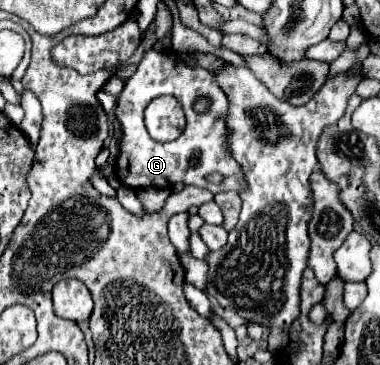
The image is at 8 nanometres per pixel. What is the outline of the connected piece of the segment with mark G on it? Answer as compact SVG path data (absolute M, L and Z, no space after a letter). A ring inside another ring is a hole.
M149 50L143 60L139 62L137 72L125 82L125 90L119 96L115 116L121 124L121 140L119 140L119 154L117 154L117 178L123 186L139 190L139 188L171 188L175 184L193 184L199 188L207 188L209 192L243 192L245 190L245 176L239 162L229 156L229 128L225 124L225 116L229 114L229 102L225 92L215 82L213 72L203 68L187 68L183 60L167 54L167 52L153 52ZM157 96L175 96L183 106L187 126L183 134L173 142L155 142L145 124L143 124L143 110L147 104ZM197 96L211 98L211 110L207 114L195 114L189 104ZM219 172L223 174L221 184L211 184L205 180L207 174Z

